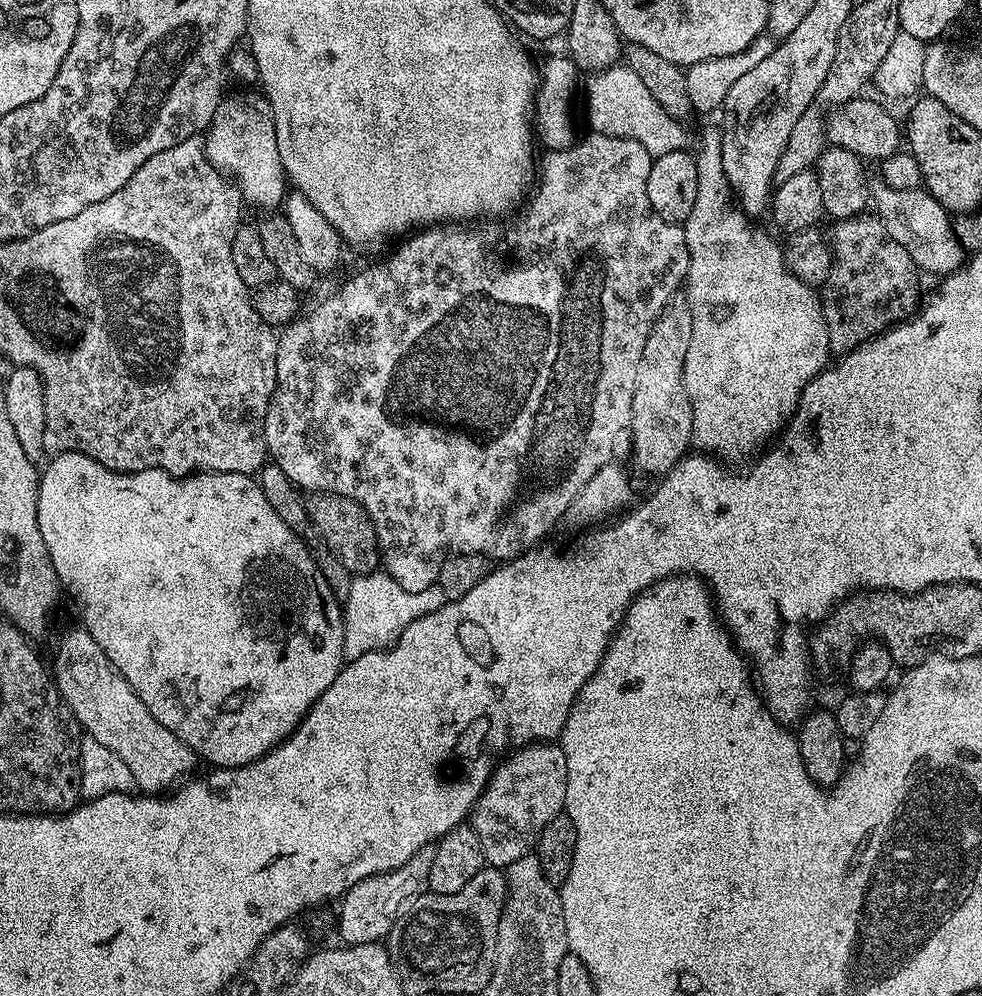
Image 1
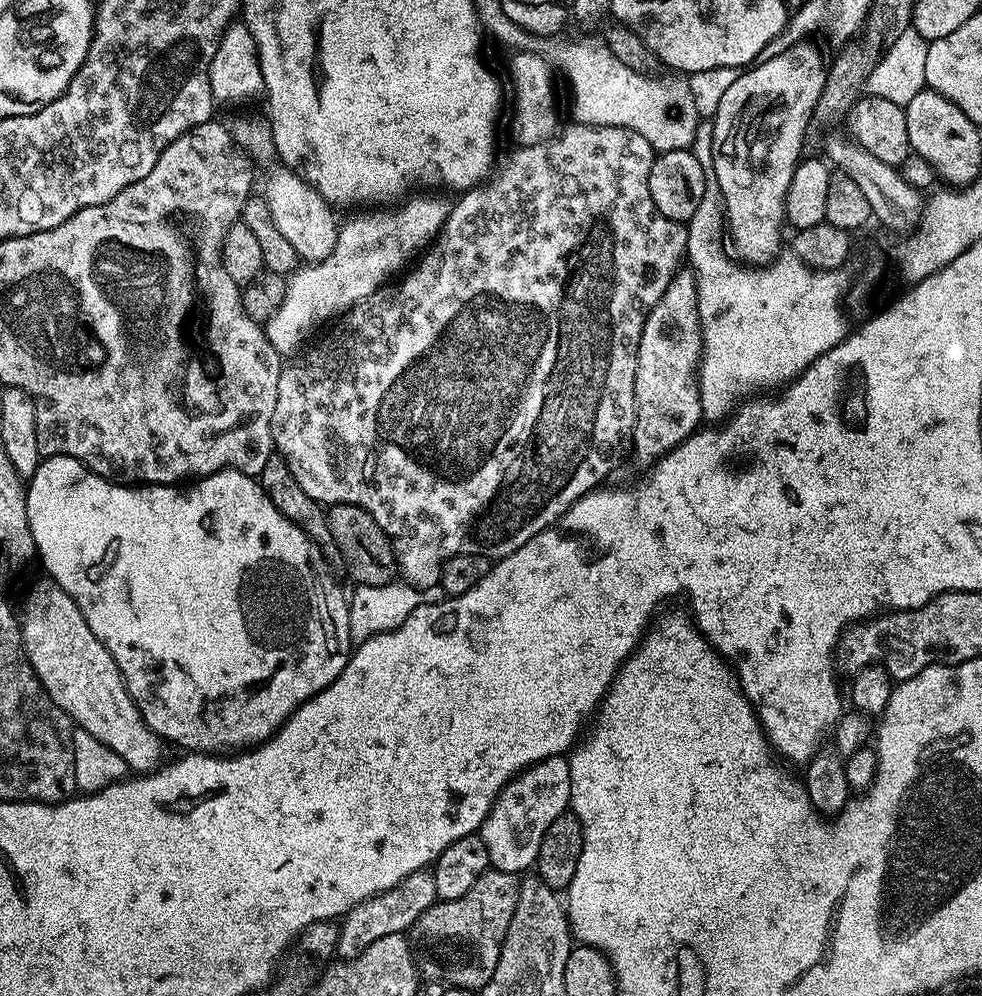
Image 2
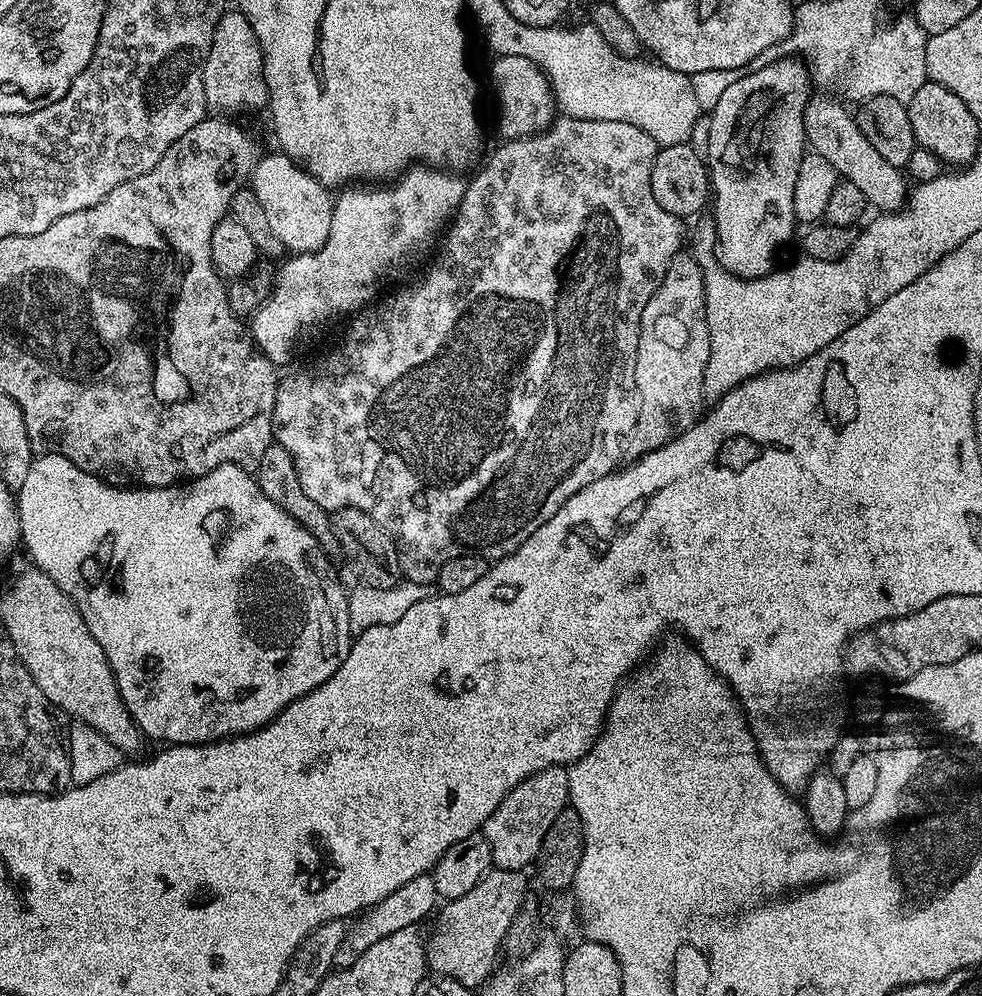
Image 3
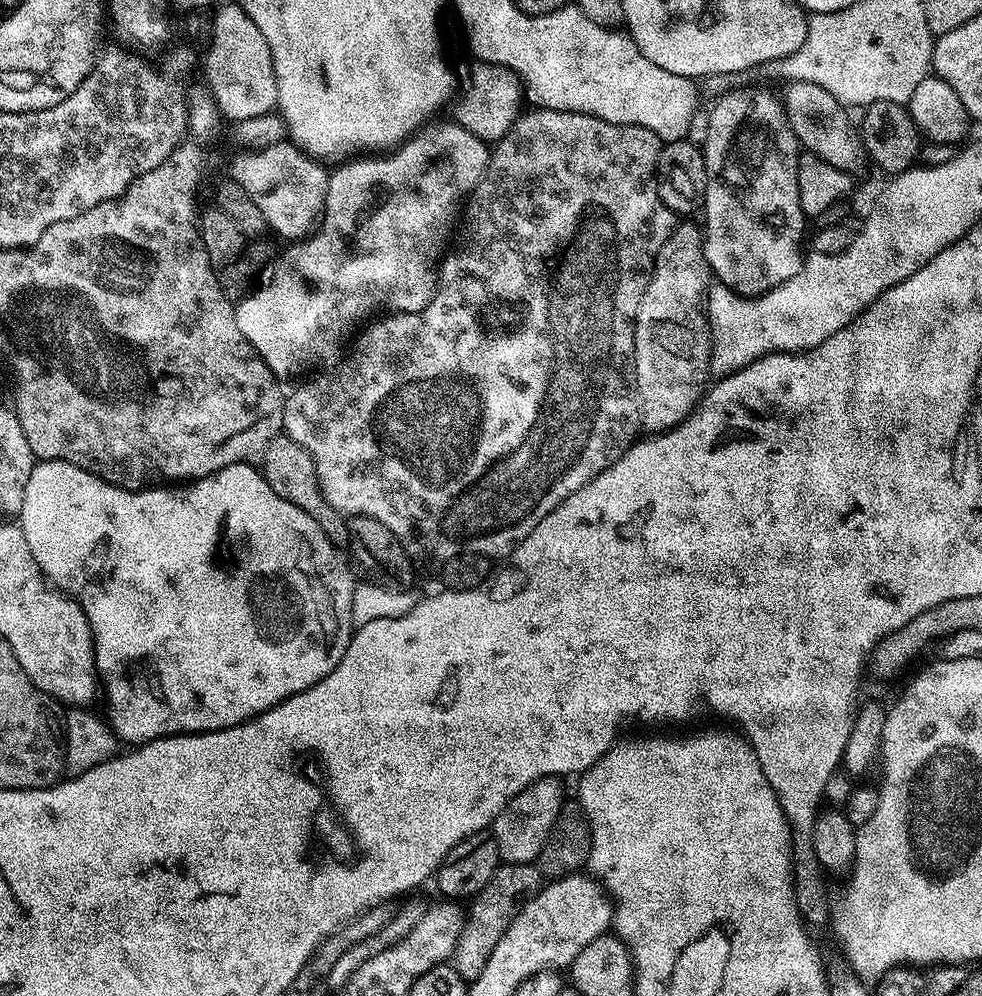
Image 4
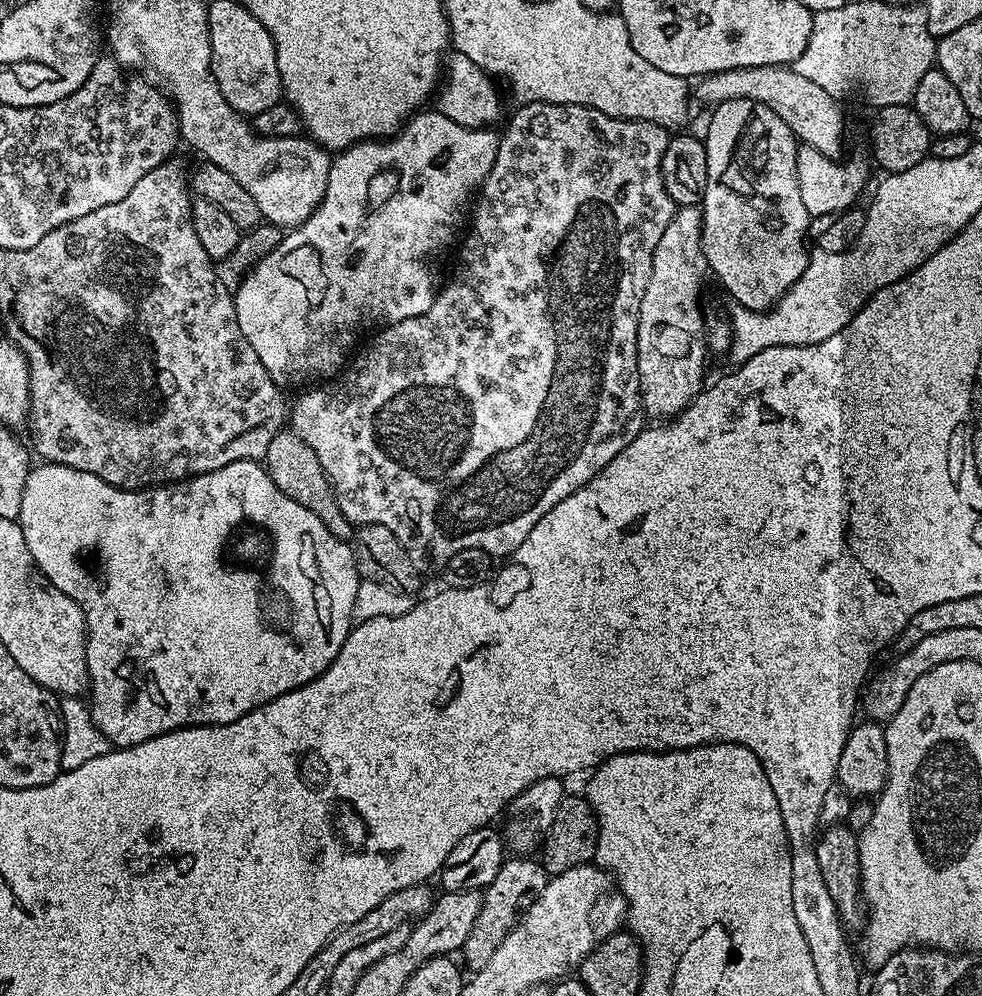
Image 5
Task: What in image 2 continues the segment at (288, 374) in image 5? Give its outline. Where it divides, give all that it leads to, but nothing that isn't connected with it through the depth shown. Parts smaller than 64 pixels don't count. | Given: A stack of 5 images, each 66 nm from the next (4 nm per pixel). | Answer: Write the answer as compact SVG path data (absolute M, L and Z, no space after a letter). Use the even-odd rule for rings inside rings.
M436 196L412 199L405 199L391 210L376 210L384 212L352 220L348 225L345 223L340 230L339 245L330 250L327 258L322 258L322 262L317 264L301 266L291 273L284 304L266 325L268 340L277 352L293 353L296 350L294 348L319 324L326 323L331 316L339 317L342 308L351 308L389 278L395 277L413 259L412 248L423 250L436 239L448 217L449 201L439 200ZM340 304L343 304L341 308Z

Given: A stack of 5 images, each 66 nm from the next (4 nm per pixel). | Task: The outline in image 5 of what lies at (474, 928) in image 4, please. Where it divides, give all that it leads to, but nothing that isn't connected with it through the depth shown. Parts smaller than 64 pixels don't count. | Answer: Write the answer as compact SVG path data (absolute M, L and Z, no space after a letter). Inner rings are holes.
M505 859L494 882L490 882L488 887L483 889L478 916L474 918L474 924L470 926L470 932L466 934L466 942L462 949L462 955L464 955L462 964L469 973L482 970L482 966L486 966L486 962L490 962L494 950L498 950L498 946L502 946L502 942L510 934L510 930L517 920L520 919L522 910L529 908L536 901L538 894L542 894L549 879L549 874L539 859Z

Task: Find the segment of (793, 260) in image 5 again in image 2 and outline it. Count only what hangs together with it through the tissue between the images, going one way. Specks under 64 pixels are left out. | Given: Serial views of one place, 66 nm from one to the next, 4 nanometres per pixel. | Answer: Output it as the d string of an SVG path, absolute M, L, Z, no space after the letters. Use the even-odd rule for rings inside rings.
M792 44L789 48L784 48L781 52L773 54L769 60L761 59L759 62L753 63L747 70L741 71L737 80L732 80L724 88L724 93L720 96L720 101L716 104L716 116L712 120L714 126L714 150L712 157L714 158L714 174L718 186L722 190L722 198L724 199L724 215L726 217L726 226L730 231L730 238L736 242L736 248L742 255L746 256L750 262L764 262L772 255L781 251L780 245L780 227L785 227L784 219L784 198L786 190L790 186L790 178L794 178L794 170L802 158L800 150L804 146L804 131L809 131L812 120L812 111L816 108L818 98L822 94L823 87L826 84L827 72L826 56L819 52L812 44Z

